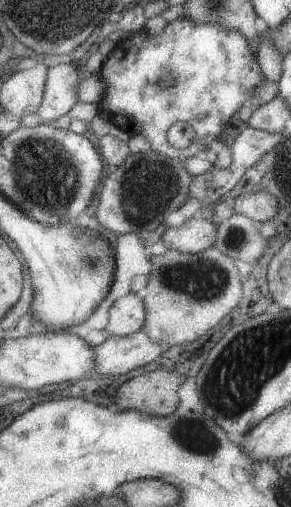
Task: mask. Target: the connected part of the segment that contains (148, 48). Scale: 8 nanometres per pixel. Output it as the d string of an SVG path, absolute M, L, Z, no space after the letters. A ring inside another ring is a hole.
M185 16L168 23L168 25L156 35L149 35L149 32L144 32L142 30L131 33L129 36L122 38L116 45L115 49L103 60L100 73L98 74L101 81L105 83L106 89L103 92L103 98L99 102L101 115L105 120L108 120L115 124L121 130L126 131L130 136L142 135L145 137L149 143L151 143L152 150L160 152L169 158L179 159L183 162L187 162L191 157L203 156L205 150L223 134L223 128L225 124L229 124L229 120L235 116L241 110L241 106L250 105L250 100L254 96L256 90L264 85L267 81L266 76L261 70L261 65L259 64L258 53L256 53L249 42L249 39L237 29L229 29L220 24L211 23L200 23L195 22L195 20ZM172 75L174 78L174 83L167 87L166 89L161 88L162 81L164 77ZM175 122L187 122L189 123L195 132L195 140L192 145L186 149L173 148L167 140L167 132L169 128L175 124Z

